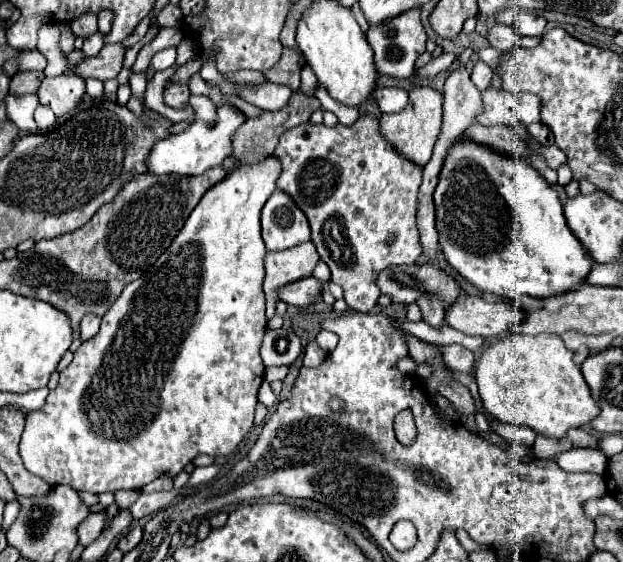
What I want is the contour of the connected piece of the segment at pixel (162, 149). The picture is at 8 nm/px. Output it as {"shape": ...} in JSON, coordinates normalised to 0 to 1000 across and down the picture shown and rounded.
{"shape":[[[352,190],[348,215],[342,222],[313,215],[297,233],[291,233],[284,240],[271,240],[262,251],[255,251],[236,276],[236,286],[233,286],[236,308],[242,308],[242,311],[278,308],[278,311],[307,315],[307,311],[329,308],[335,297],[358,294],[371,279],[371,240],[380,226],[387,226],[393,219],[393,212],[396,208],[390,201],[380,201],[380,194],[374,194],[374,190]]]}

